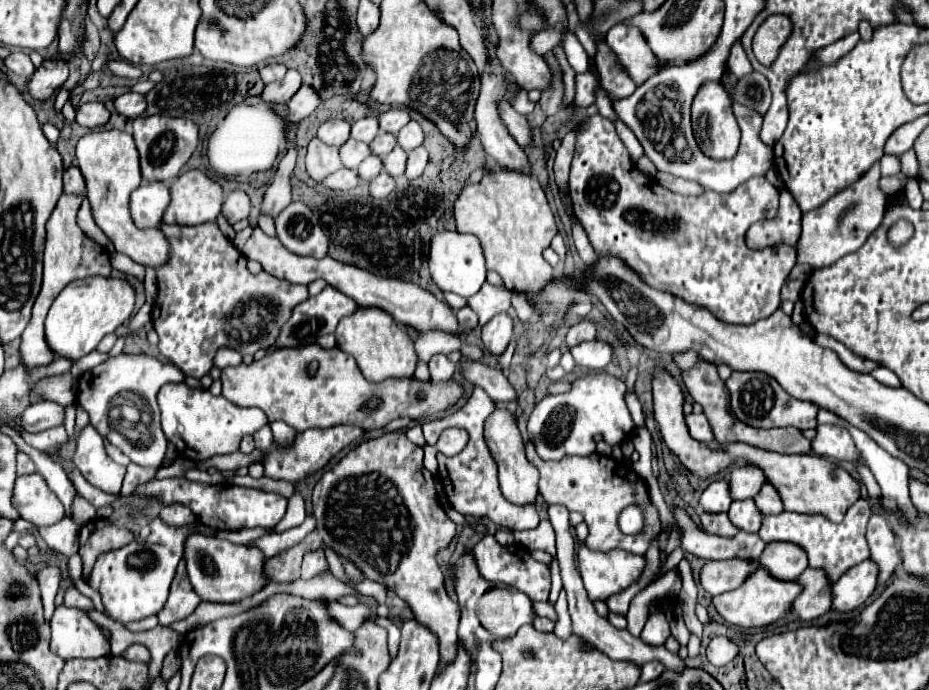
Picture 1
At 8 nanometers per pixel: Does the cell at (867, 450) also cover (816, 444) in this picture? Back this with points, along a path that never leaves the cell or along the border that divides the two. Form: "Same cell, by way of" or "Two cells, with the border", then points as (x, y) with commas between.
Two cells, with the border (818, 424), (838, 425), (847, 429), (853, 438), (853, 443), (858, 453), (858, 459), (852, 462)

